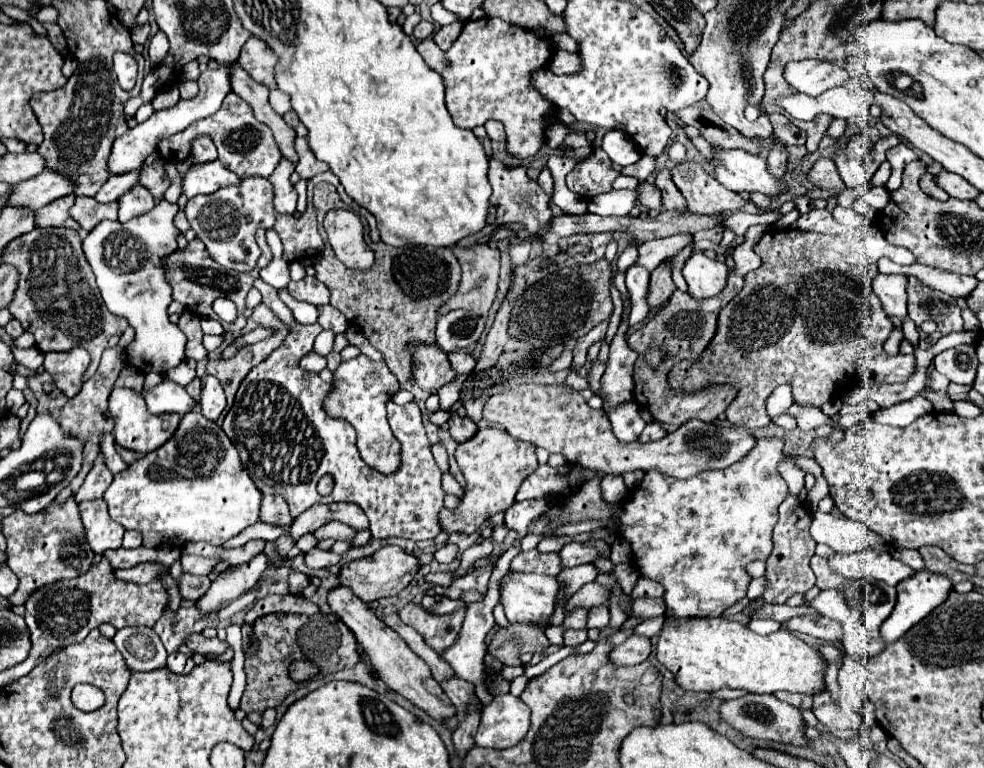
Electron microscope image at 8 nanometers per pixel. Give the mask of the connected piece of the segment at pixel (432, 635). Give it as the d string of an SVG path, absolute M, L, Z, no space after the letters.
M408 603L398 611L402 623L414 627L438 655L442 655L448 647L452 647L462 629L462 621L466 617L466 607L448 613L448 615L430 615L416 603Z

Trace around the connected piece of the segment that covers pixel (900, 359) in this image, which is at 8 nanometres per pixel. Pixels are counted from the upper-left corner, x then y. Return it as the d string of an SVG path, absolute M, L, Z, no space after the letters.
M882 351L866 361L866 369L872 371L878 383L906 383L914 375L914 355L888 355Z

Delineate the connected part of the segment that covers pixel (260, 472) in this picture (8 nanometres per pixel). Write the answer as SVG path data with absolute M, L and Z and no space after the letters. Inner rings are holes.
M260 277L254 281L254 287L262 293L262 303L272 307L278 319L290 327L286 343L246 375L236 393L236 403L222 425L228 439L238 449L244 469L256 481L256 487L260 491L282 491L292 517L298 517L314 503L354 503L366 513L370 533L376 539L434 539L440 533L438 511L444 507L446 493L440 485L440 469L430 453L430 441L418 405L414 401L404 407L392 401L388 403L390 429L402 443L402 467L394 475L370 471L358 455L354 427L330 419L326 411L322 411L322 399L326 391L330 391L330 385L324 383L318 373L302 371L298 365L300 359L312 351L314 339L322 327L318 323L296 323L292 311L280 301L278 291ZM324 475L334 479L334 489L328 497L322 497L316 491L316 485Z

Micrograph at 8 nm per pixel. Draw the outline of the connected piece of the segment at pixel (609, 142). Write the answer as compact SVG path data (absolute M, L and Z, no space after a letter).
M612 129L604 135L602 149L608 153L612 163L618 163L622 167L634 165L634 161L638 161L642 155L640 147L630 137L624 131L616 131L616 129Z

